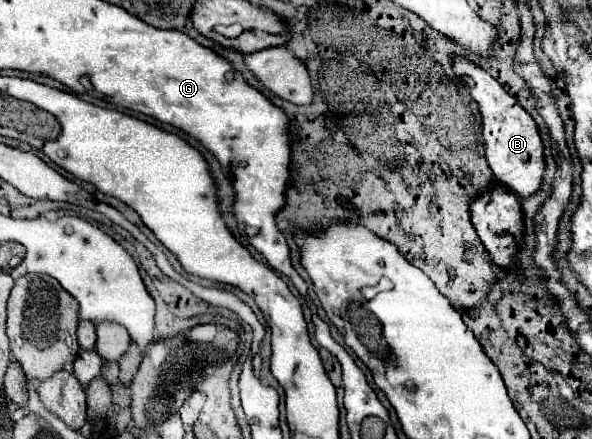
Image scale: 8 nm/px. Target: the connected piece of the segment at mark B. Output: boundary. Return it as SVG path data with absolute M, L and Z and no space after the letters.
M452 56L452 68L458 80L464 82L468 94L478 102L482 114L482 138L486 160L494 176L512 188L518 196L530 196L538 190L544 174L544 146L534 118L512 98L486 70L464 56Z

